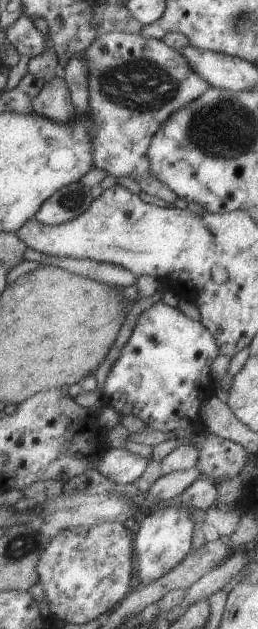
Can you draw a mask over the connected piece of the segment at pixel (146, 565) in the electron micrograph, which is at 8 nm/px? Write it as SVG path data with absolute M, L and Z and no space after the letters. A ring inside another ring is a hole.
M185 505L159 508L141 520L135 533L135 540L133 540L140 584L147 584L158 579L162 574L177 566L190 553L193 528L194 522L189 514L189 507Z

